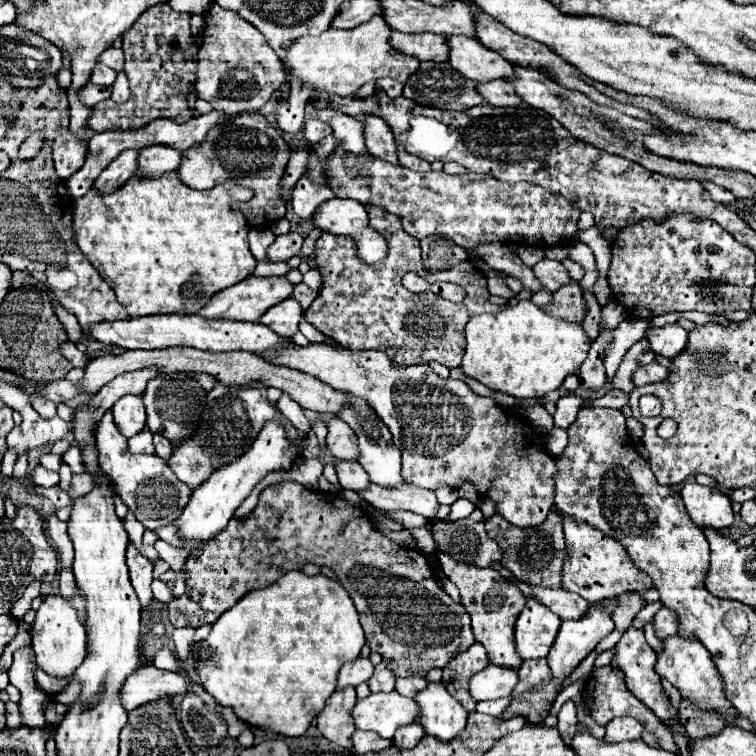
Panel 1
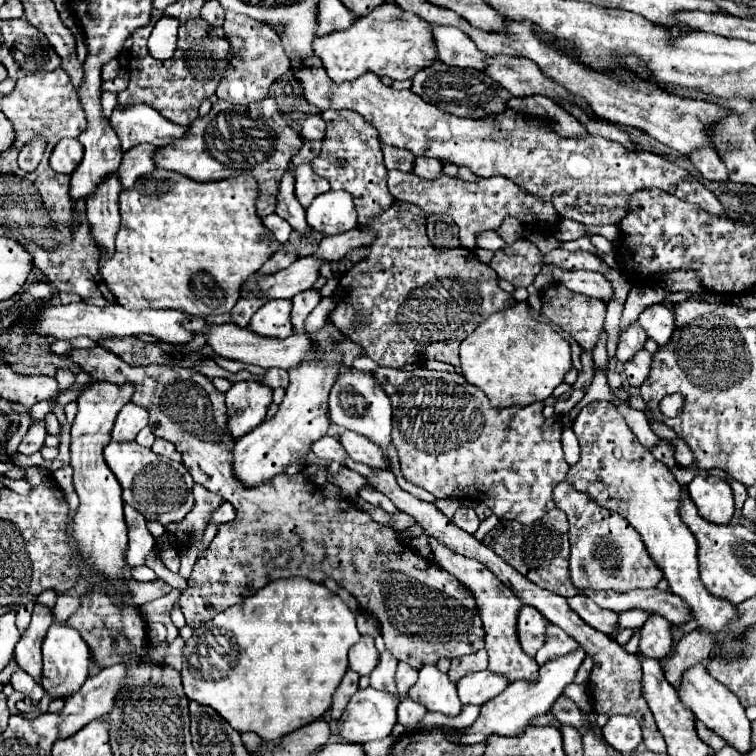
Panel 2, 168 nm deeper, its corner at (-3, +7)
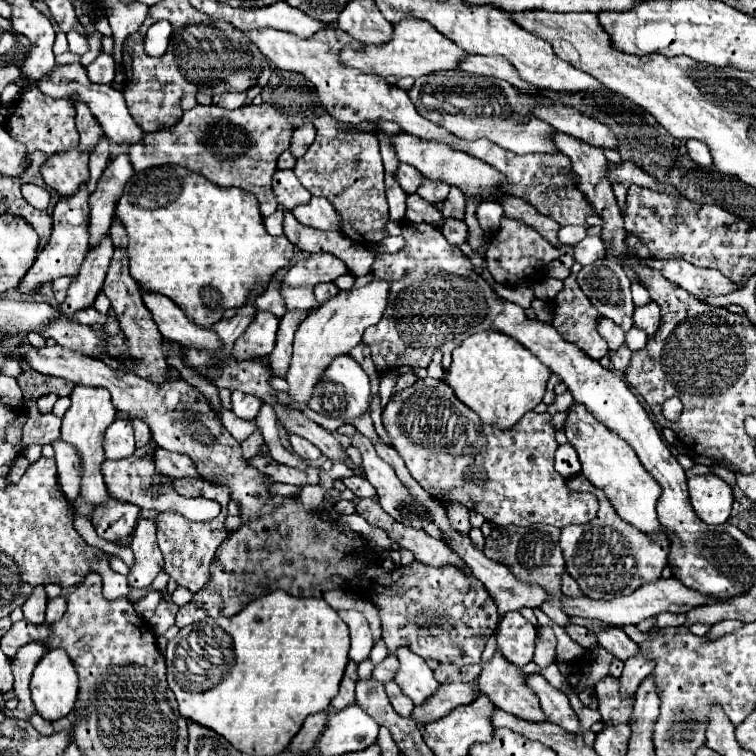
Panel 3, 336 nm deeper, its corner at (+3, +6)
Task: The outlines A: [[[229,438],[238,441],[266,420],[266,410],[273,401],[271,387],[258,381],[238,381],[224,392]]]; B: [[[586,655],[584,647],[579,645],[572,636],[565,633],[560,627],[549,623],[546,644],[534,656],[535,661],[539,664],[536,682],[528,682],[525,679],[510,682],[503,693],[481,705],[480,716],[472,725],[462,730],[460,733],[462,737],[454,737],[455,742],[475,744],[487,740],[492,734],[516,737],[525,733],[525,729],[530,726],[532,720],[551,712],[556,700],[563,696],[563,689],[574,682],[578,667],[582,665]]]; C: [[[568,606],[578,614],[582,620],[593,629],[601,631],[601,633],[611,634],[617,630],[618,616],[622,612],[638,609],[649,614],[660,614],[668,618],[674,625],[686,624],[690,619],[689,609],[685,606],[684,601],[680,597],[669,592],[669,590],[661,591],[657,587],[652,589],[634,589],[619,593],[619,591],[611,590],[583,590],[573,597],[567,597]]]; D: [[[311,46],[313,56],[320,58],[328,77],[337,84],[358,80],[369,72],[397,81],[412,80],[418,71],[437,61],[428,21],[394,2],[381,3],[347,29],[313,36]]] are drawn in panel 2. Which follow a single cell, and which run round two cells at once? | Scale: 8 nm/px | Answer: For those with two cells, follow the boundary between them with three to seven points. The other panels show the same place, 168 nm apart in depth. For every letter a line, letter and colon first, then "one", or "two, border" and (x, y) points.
A: one
B: two, border (578, 644), (568, 652), (549, 658), (539, 666)
C: two, border (583, 591), (599, 606), (608, 608), (618, 614)
D: one

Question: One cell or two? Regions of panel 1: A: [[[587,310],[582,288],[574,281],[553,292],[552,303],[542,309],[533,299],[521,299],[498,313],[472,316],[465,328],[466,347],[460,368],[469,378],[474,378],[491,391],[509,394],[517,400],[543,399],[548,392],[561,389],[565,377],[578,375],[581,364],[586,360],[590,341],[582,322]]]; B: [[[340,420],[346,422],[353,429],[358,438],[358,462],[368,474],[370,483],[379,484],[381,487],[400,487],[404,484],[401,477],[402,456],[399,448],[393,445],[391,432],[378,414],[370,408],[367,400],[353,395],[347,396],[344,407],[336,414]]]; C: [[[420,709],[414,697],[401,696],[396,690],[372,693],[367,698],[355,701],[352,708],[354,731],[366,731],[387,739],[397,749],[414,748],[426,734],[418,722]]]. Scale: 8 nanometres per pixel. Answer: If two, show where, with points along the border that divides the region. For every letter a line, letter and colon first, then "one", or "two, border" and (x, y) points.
A: two, border (541, 309), (554, 317), (581, 323)
B: one
C: two, border (417, 721), (402, 725), (394, 733), (391, 741)

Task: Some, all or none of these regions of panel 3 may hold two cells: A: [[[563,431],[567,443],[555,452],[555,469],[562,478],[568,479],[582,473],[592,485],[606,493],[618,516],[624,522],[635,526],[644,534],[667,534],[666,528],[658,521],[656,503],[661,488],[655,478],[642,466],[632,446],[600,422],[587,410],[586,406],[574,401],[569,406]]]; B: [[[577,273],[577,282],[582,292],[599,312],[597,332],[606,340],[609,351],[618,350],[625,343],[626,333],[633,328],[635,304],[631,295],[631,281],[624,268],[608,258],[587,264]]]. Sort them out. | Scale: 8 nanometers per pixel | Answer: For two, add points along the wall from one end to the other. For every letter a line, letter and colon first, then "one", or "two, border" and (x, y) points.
A: two, border (567, 443), (573, 447), (577, 455), (581, 472)
B: two, border (600, 316), (607, 317), (625, 333)

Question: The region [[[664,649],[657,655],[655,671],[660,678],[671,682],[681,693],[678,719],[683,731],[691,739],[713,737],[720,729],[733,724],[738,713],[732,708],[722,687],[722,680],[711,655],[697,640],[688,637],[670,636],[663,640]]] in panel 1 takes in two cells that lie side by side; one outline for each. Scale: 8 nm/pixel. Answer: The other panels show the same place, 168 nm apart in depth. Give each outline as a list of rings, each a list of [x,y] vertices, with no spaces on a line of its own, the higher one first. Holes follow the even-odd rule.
[[[670,636],[663,640],[664,649],[657,655],[655,671],[660,678],[671,682],[681,693],[681,698],[689,700],[704,712],[717,712],[726,725],[733,724],[738,713],[732,708],[722,687],[722,680],[711,655],[697,640],[688,637]]]
[[[681,699],[678,709],[678,719],[683,731],[691,739],[713,737],[720,733],[720,729],[726,727],[722,716],[717,712],[704,712],[692,704],[689,700]]]

